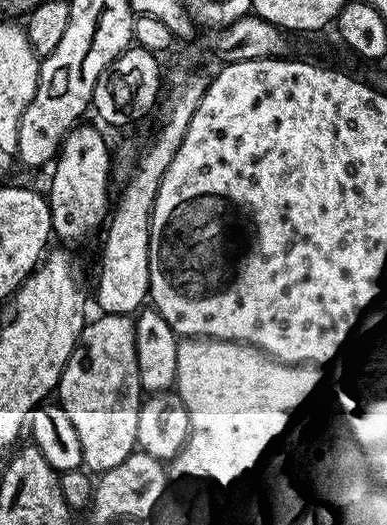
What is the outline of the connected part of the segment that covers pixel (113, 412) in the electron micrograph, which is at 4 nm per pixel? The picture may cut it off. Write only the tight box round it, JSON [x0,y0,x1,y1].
[55,315,137,474]

